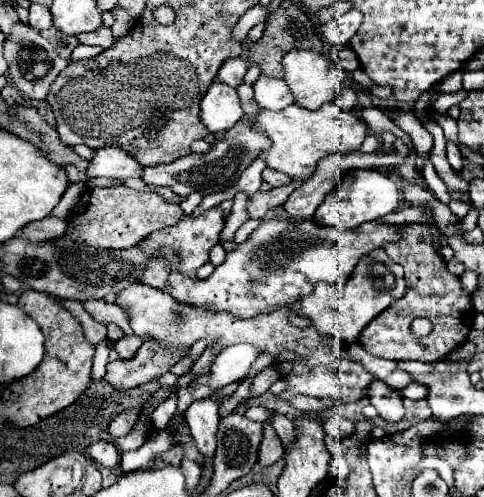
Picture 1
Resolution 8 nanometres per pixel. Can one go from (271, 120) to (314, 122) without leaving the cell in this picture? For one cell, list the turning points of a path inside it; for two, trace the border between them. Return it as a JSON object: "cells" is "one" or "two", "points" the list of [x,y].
{"cells":"one","points":[[293,127]]}

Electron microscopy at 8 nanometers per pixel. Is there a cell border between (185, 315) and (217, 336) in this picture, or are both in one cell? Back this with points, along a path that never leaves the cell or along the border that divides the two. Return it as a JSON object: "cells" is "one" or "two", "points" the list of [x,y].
{"cells":"one","points":[[205,320]]}

